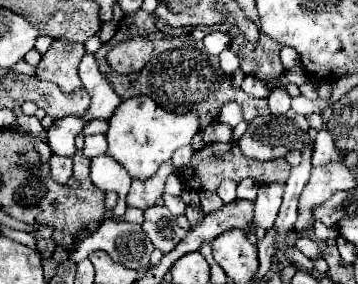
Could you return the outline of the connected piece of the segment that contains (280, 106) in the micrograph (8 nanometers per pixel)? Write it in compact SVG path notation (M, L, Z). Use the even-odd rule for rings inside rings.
M278 87L270 93L268 105L270 105L270 113L286 113L290 109L290 95L286 93L284 87Z

